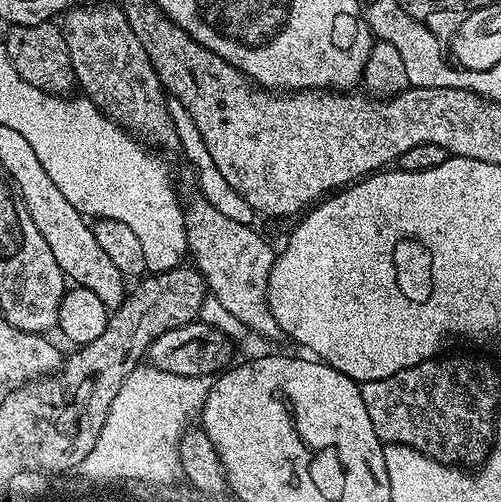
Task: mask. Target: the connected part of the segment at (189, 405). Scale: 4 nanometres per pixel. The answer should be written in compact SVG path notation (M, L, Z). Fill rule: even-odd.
M142 365L129 374L127 381L115 393L115 401L111 401L112 412L104 435L98 442L100 450L93 451L98 470L103 475L137 476L138 481L146 480L157 483L175 483L182 478L181 439L190 430L189 423L198 418L205 399L209 395L210 380L203 375L183 377L175 373L163 373L159 369Z

